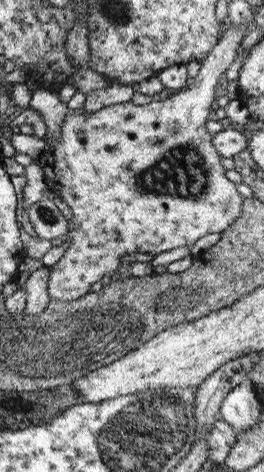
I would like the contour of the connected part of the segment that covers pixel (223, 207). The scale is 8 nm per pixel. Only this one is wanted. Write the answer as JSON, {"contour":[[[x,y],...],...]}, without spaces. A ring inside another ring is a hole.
{"contour":[[[234,24],[220,37],[218,44],[208,53],[208,56],[204,59],[204,63],[200,64],[200,70],[198,75],[194,78],[194,83],[184,90],[177,92],[171,92],[166,100],[161,102],[150,102],[146,106],[138,106],[138,104],[132,101],[124,102],[121,104],[114,104],[98,112],[92,112],[92,114],[86,114],[83,108],[78,110],[67,110],[67,114],[60,120],[61,128],[59,129],[58,140],[45,140],[46,150],[44,155],[40,156],[37,164],[42,168],[45,175],[45,183],[48,185],[48,190],[55,193],[58,197],[61,197],[72,210],[72,221],[69,224],[69,231],[66,234],[66,238],[70,240],[70,246],[66,248],[66,253],[56,264],[52,266],[52,272],[50,273],[50,279],[48,279],[48,294],[50,294],[51,300],[70,302],[72,300],[78,300],[82,298],[84,294],[91,292],[92,289],[98,287],[98,282],[104,278],[104,276],[116,277],[115,274],[122,268],[122,258],[124,256],[130,256],[131,254],[147,254],[154,258],[158,255],[174,250],[175,248],[182,248],[184,246],[193,246],[199,238],[208,234],[220,232],[223,233],[230,224],[234,224],[234,220],[240,216],[242,212],[242,204],[244,204],[242,196],[238,193],[238,190],[228,178],[226,178],[226,168],[222,166],[223,157],[217,152],[217,149],[213,144],[213,135],[210,134],[206,123],[213,119],[215,111],[215,98],[216,84],[220,80],[220,76],[226,72],[226,69],[230,67],[232,61],[236,59],[236,53],[238,53],[238,47],[244,36],[248,34],[238,30]]]}

